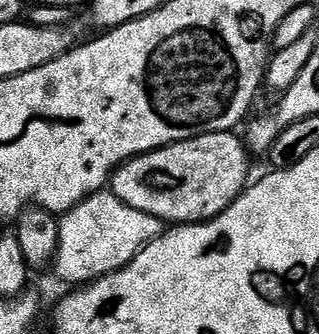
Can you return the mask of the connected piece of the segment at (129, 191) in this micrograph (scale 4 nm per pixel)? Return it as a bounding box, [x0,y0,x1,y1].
[109,132,251,226]

